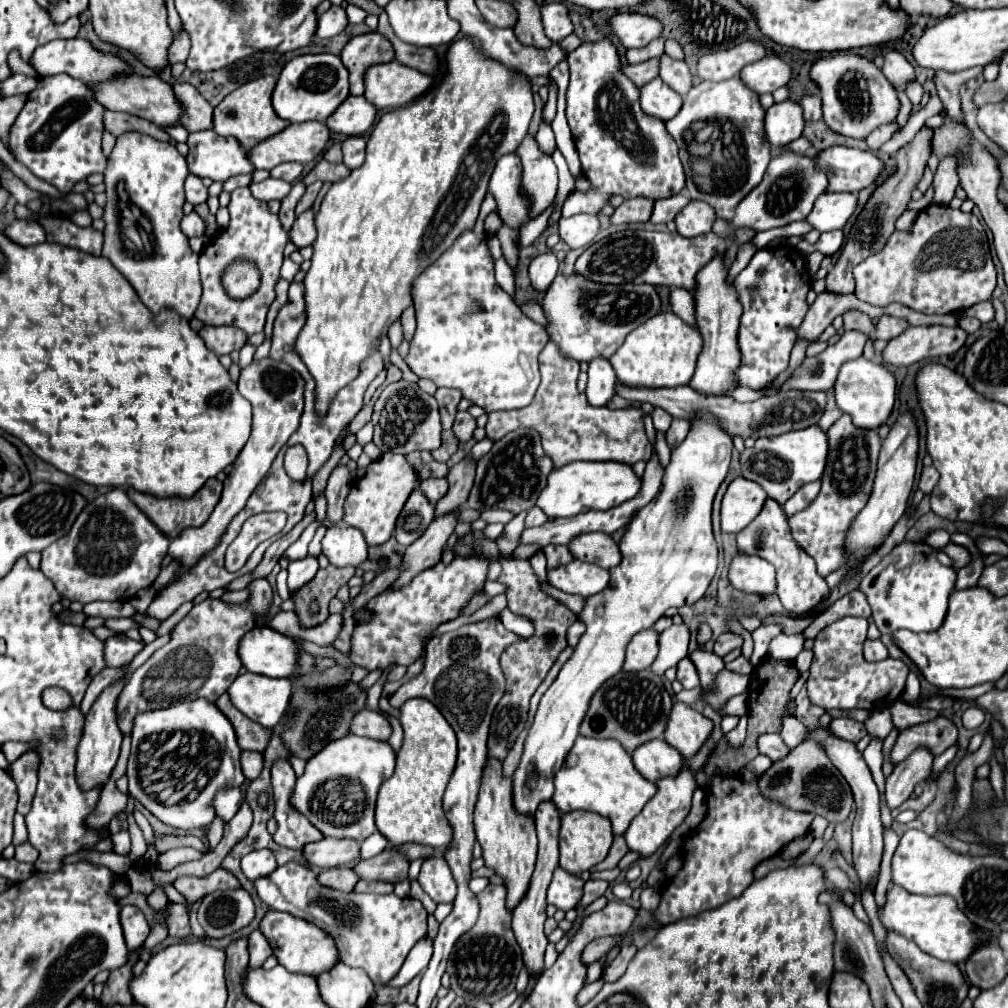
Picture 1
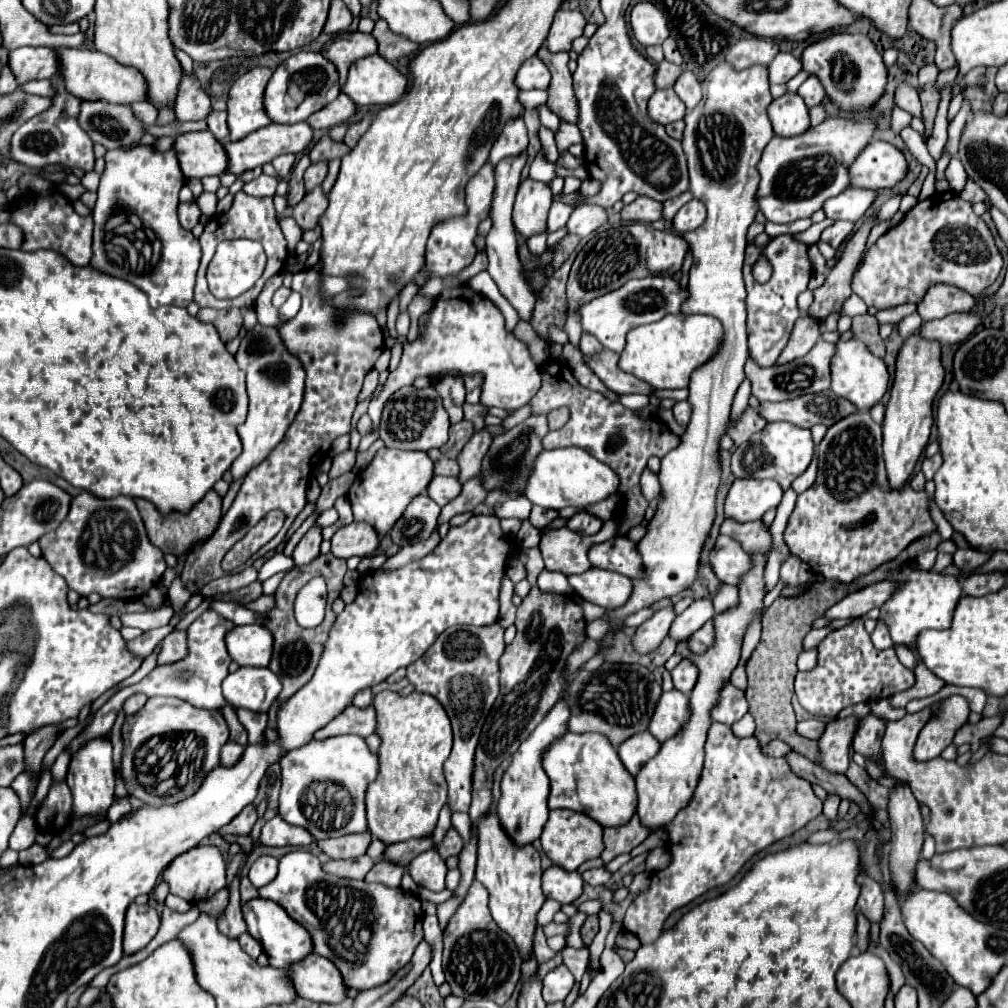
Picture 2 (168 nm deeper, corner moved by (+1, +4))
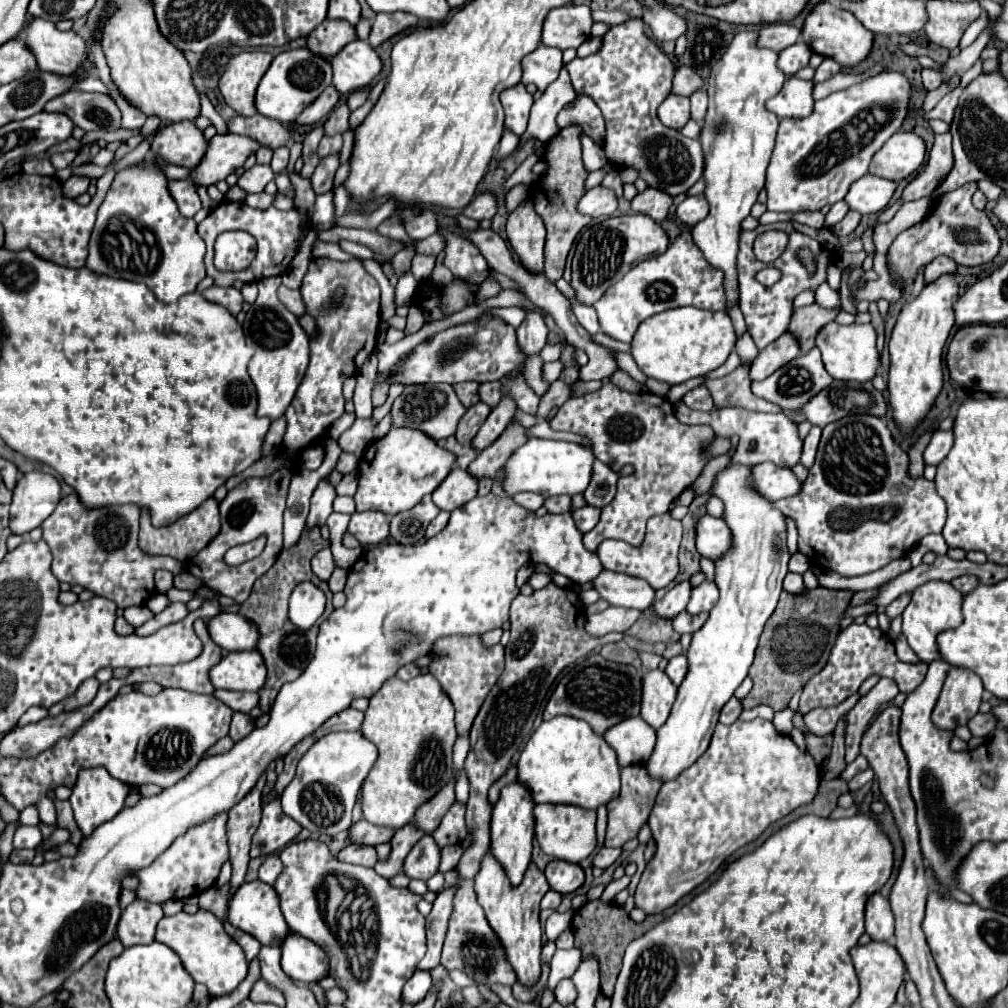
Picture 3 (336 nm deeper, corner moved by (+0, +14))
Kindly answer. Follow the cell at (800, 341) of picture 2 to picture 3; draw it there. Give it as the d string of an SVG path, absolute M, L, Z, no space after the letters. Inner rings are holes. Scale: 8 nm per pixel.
M785 332L781 338L777 338L777 342L769 344L765 350L759 352L759 356L751 364L749 378L765 380L767 376L771 376L775 370L789 364L797 356L799 356L799 344L797 344L795 336Z

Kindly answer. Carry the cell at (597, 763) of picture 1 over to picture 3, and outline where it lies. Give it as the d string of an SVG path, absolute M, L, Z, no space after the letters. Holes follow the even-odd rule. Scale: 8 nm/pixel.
M557 716L531 734L517 760L517 780L529 786L535 804L573 804L597 810L619 794L619 764L603 736L593 734L587 722Z

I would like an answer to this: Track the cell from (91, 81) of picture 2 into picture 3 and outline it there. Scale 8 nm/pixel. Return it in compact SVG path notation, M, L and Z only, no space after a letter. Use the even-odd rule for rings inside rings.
M33 18L33 22L29 22L29 24L21 30L19 38L21 38L21 40L25 42L25 46L31 50L31 54L33 54L35 60L37 60L37 68L43 70L43 72L53 72L53 74L63 74L63 76L67 76L67 74L77 72L79 66L81 66L83 70L87 70L87 72L93 68L93 62L91 62L91 58L89 58L89 48L87 48L87 44L83 42L83 38L77 36L73 30L69 30L69 32L59 32L57 26L55 26L53 22L49 22L49 20Z

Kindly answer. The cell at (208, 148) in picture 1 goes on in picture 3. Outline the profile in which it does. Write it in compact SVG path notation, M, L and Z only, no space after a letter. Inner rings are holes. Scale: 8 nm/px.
M193 122L163 126L151 138L151 152L155 156L183 168L195 168L201 162L205 150L207 140Z

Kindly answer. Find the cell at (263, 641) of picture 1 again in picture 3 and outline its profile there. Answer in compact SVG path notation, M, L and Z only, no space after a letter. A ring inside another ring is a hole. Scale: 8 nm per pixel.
M221 612L207 620L209 636L223 650L253 650L257 646L257 626L241 614Z

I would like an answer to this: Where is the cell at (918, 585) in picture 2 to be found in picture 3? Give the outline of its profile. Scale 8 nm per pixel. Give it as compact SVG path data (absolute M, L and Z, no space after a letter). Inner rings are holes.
M927 582L913 592L913 598L903 612L903 634L907 636L909 646L919 656L921 662L931 664L941 658L937 650L937 634L957 628L963 622L961 602L963 594L957 592L949 582Z

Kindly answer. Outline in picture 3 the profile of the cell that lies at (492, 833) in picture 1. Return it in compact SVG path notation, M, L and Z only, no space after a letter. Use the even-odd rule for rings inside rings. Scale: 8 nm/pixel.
M487 854L483 858L481 870L475 876L475 894L477 902L485 912L485 918L493 932L497 934L501 946L505 946L505 956L517 974L517 982L531 988L541 976L541 926L539 926L539 902L549 890L549 884L543 872L537 870L535 864L529 866L523 882L519 886L511 886L509 878L501 870L501 864Z

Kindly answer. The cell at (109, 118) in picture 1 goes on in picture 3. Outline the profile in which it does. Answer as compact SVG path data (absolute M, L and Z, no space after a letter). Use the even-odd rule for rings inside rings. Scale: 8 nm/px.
M71 90L53 98L45 106L47 112L61 112L73 120L75 126L89 130L119 130L121 112L117 104L103 94Z

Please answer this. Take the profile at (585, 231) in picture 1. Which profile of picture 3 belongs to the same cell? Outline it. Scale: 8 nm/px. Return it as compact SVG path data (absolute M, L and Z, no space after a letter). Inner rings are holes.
M595 186L585 192L585 196L579 200L579 212L599 218L599 216L611 216L617 210L617 196L613 190L607 190L605 186Z

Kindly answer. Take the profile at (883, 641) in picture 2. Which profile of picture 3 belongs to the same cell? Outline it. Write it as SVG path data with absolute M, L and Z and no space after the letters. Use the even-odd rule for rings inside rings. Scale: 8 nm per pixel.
M909 592L909 594L901 594L901 598L895 598L895 600L887 606L887 616L889 616L889 618L895 618L895 616L903 614L903 610L905 610L905 606L907 606L911 594L913 594L913 592Z

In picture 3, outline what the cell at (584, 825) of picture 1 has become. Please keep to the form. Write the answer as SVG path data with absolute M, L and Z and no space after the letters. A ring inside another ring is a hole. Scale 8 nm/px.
M537 804L535 806L535 838L545 854L579 864L597 846L595 820L597 820L595 810L581 810L579 806L564 804Z

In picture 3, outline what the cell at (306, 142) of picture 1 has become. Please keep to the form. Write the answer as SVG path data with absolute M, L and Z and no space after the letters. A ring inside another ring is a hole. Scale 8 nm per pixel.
M217 134L209 140L209 146L201 162L189 172L189 180L205 188L217 184L225 180L225 176L241 168L247 156L257 150L259 144L253 138L239 136L239 134L225 134L225 136Z

